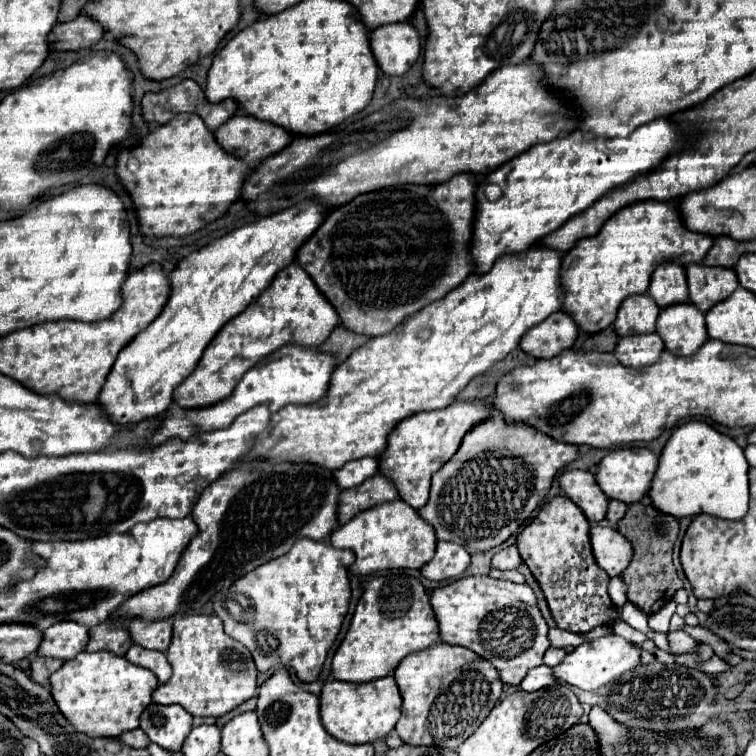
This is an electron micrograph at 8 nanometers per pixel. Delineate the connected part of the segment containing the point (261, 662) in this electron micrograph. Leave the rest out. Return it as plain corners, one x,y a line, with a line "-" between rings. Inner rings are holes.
297,540
285,556
241,576
241,580
229,588
233,594
217,594
213,602
215,614
223,620
225,632
251,652
259,672
283,664
285,668
293,668
301,682
315,682
349,608
349,566
353,562
355,554
351,550
339,550
317,540

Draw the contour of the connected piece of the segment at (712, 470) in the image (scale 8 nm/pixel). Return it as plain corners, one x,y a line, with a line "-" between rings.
689,420
667,440
649,488
649,498
659,512
675,518
711,514
725,520
739,520
749,508
747,472
749,464
735,440
717,432
707,422

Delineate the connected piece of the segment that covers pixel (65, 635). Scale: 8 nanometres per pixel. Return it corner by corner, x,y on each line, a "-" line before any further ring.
59,622
53,624
43,632
43,640
39,644
39,656
47,658
59,658
59,660
71,660
87,646
87,634
89,630
83,624
73,622

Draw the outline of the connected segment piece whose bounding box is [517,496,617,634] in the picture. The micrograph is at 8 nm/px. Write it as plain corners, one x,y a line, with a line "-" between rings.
555,496
537,514
537,518
517,536
521,560
539,582
555,624
563,630
585,634
597,626
607,626
617,618
615,604
607,594
609,574
599,568
589,542
589,522
583,512
567,500

